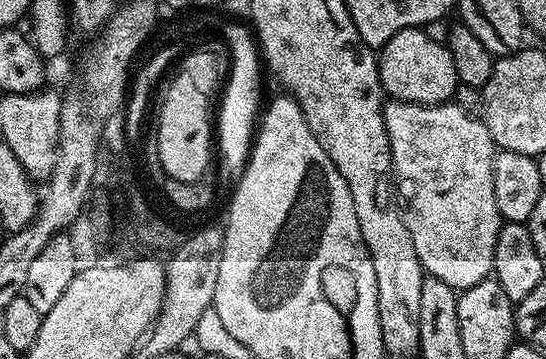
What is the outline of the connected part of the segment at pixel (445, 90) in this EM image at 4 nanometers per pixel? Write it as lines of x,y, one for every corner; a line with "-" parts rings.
425,29
396,32
396,36
380,48
377,60
382,89
395,102
441,106
449,103
458,91
460,83
449,45
436,44
436,40
427,36

